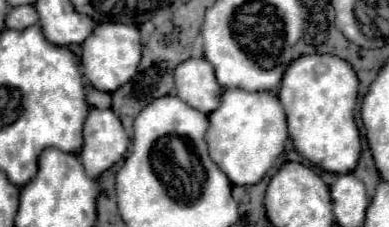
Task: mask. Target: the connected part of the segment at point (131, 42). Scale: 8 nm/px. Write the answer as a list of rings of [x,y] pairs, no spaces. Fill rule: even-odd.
[[[103,22],[95,26],[95,30],[87,36],[87,40],[81,46],[83,46],[83,54],[81,54],[83,74],[97,90],[115,92],[119,86],[123,86],[135,76],[141,60],[141,38],[137,26]]]

